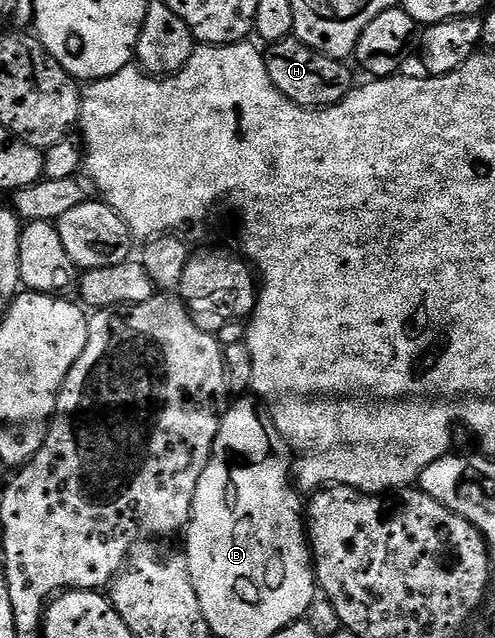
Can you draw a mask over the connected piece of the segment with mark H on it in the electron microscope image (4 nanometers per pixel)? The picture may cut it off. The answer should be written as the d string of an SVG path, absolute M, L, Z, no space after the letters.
M294 35L284 41L271 42L264 53L264 62L277 91L304 109L327 109L354 88L352 73L343 60L314 51L314 47L302 43Z

